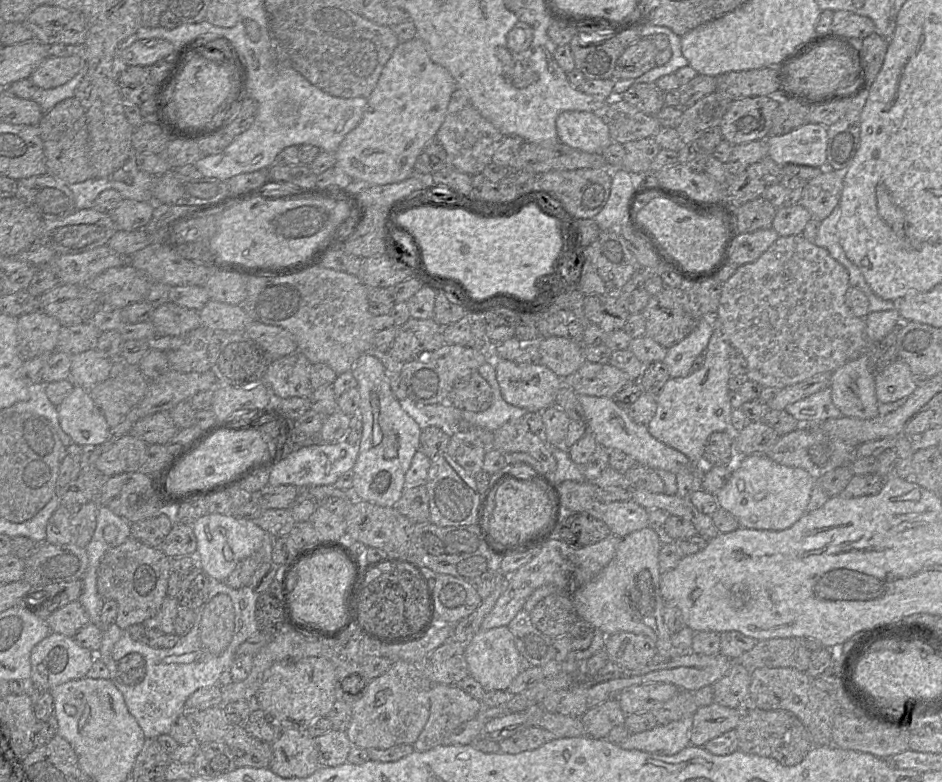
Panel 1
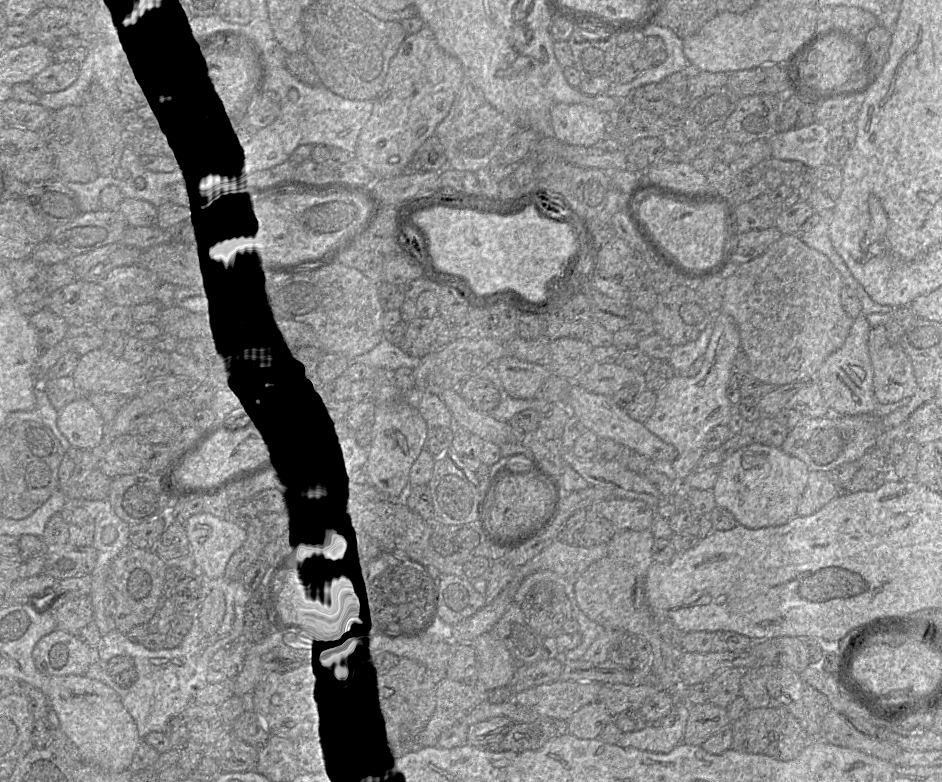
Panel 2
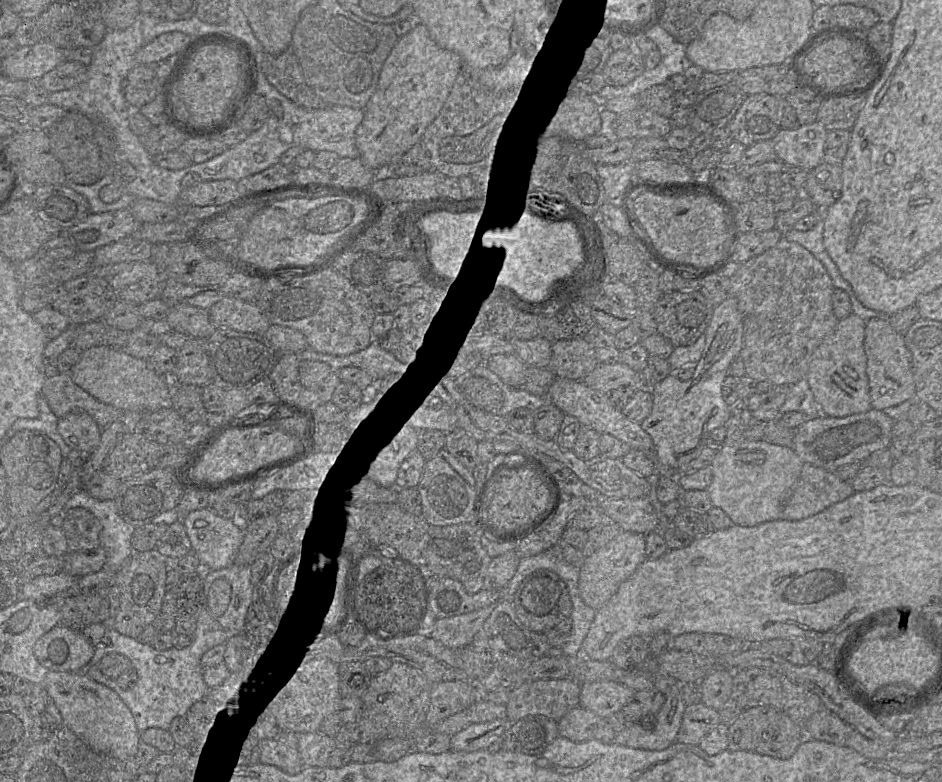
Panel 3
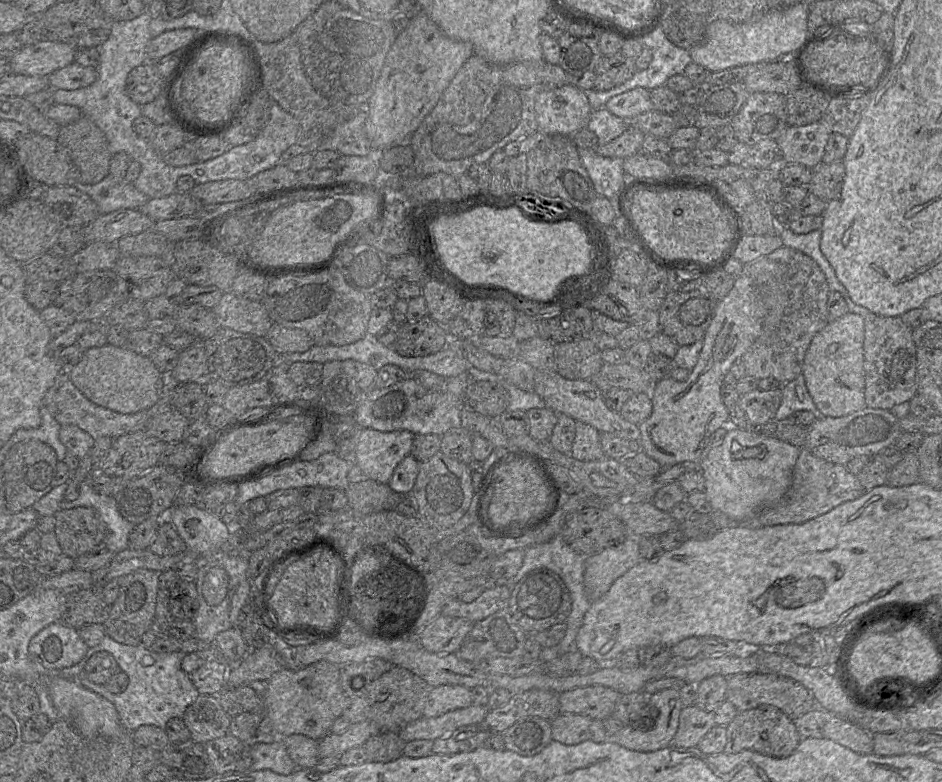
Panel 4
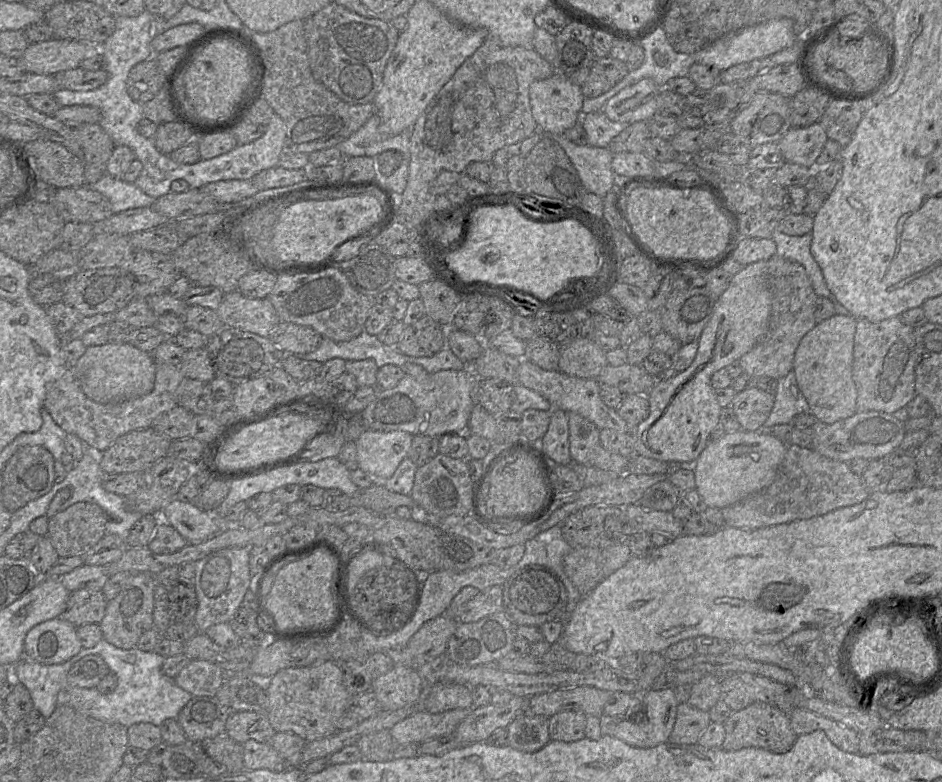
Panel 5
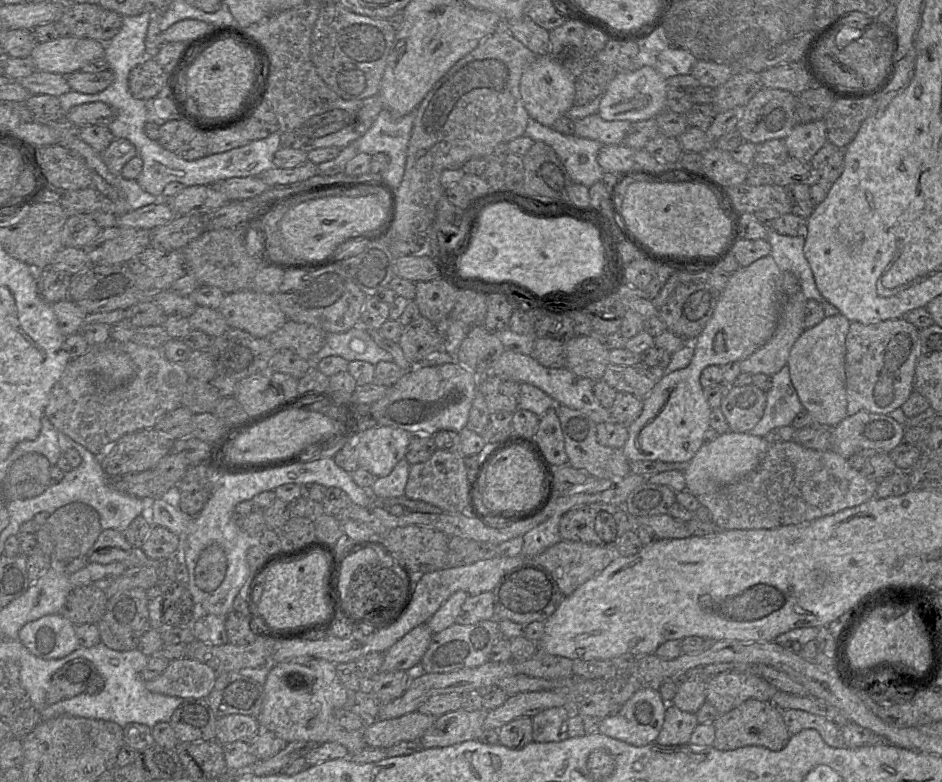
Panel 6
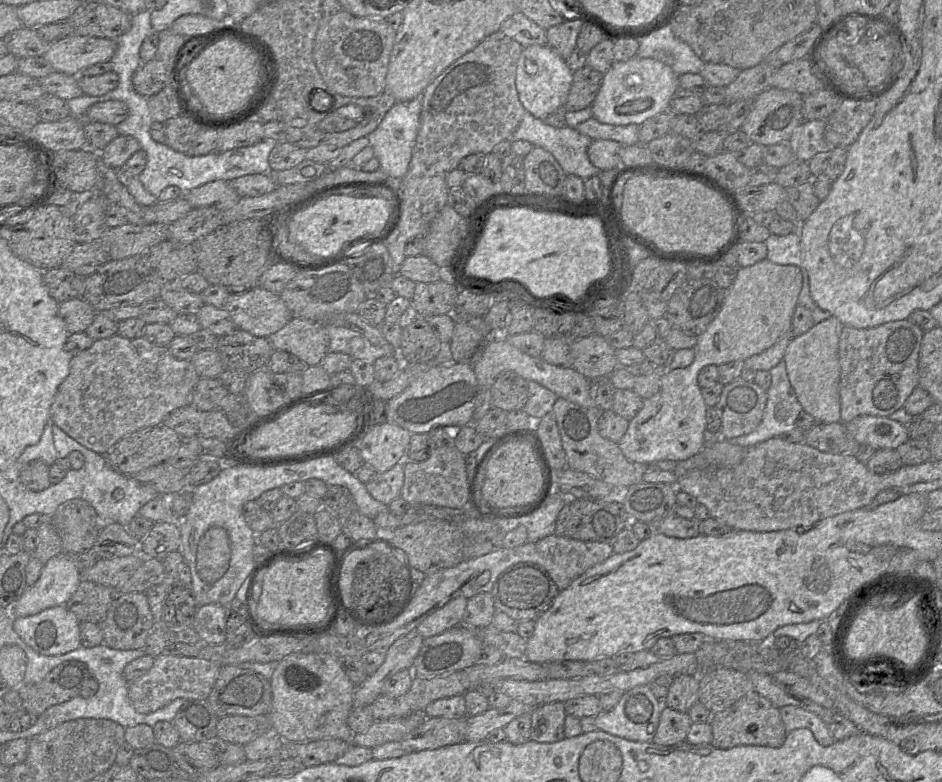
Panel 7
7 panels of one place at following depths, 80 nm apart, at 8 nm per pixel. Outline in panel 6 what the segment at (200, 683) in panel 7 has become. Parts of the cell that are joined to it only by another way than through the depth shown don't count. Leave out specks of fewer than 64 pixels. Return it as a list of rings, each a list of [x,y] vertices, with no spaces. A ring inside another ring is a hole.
[[[184,657],[171,660],[163,674],[146,682],[146,688],[153,693],[182,699],[208,698],[218,674],[207,664]]]

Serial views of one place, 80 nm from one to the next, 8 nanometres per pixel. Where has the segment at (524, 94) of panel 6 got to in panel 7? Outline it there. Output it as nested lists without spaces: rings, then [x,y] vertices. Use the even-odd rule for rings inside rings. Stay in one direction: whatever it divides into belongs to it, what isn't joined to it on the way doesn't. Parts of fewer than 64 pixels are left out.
[[[547,44],[524,47],[517,62],[515,86],[524,109],[538,119],[563,109],[572,84],[573,72],[566,61]]]

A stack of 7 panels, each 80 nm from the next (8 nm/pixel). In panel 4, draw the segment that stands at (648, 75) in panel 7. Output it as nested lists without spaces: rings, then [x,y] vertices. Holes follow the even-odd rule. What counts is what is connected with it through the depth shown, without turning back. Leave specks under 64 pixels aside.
[[[637,87],[612,97],[604,107],[623,120],[631,120],[637,115],[653,110],[653,103],[650,90]]]

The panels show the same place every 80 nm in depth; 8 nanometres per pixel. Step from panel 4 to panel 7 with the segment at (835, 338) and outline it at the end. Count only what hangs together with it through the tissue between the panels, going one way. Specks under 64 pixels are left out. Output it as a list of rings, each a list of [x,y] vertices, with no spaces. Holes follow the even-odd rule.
[[[834,316],[814,324],[804,334],[793,337],[789,342],[783,361],[789,381],[803,410],[811,414],[816,423],[841,421],[839,396],[840,363],[839,338],[844,325]]]

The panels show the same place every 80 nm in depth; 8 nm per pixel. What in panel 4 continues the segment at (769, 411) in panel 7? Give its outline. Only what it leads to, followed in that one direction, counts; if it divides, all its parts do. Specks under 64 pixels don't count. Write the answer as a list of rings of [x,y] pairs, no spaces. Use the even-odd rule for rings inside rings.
[[[802,374],[792,381],[782,384],[782,400],[774,421],[783,421],[797,411],[817,413],[817,408],[809,394]]]

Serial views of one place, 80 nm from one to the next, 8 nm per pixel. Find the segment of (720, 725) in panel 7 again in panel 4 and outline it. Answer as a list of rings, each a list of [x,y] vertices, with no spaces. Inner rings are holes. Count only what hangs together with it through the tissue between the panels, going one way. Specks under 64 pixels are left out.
[[[761,705],[739,712],[726,726],[726,729],[727,742],[724,749],[726,753],[751,750],[771,757],[786,758],[794,752],[802,740],[794,721],[777,707],[771,705]]]

